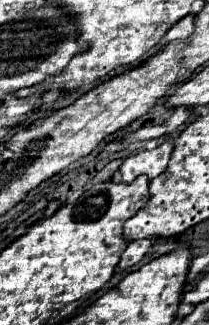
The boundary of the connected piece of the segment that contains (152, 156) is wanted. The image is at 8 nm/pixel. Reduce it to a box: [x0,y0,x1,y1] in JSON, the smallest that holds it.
[119,140,173,182]

